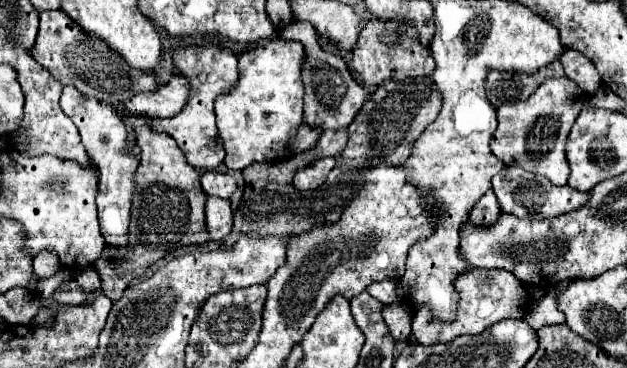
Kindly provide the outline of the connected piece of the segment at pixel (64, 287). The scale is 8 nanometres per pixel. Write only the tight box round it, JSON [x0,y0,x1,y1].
[52,280,86,304]

